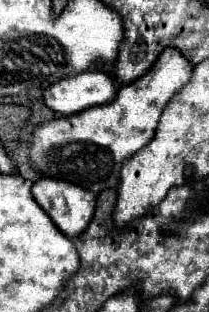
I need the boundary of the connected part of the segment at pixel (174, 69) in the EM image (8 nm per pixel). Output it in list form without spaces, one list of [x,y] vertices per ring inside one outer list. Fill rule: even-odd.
[[[165,49],[149,73],[119,87],[119,93],[111,105],[85,109],[37,127],[31,145],[33,167],[47,177],[73,181],[93,193],[117,187],[123,161],[133,157],[153,139],[163,109],[173,95],[191,81],[193,69],[191,61],[179,49]]]

